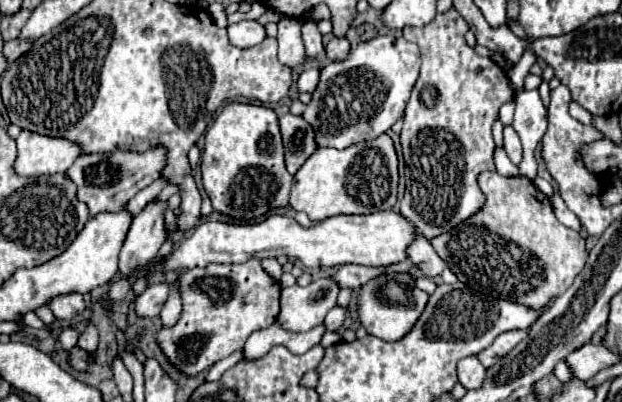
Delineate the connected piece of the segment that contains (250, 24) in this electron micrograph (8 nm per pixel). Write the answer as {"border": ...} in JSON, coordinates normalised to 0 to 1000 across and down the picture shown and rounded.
{"border":[[[387,52],[365,67],[365,87],[371,112],[384,122],[397,122],[407,112],[416,112],[426,97],[426,72],[413,52]]]}

